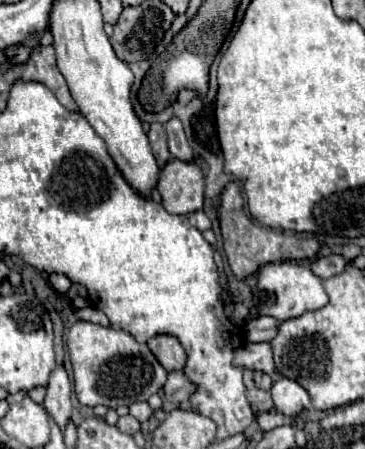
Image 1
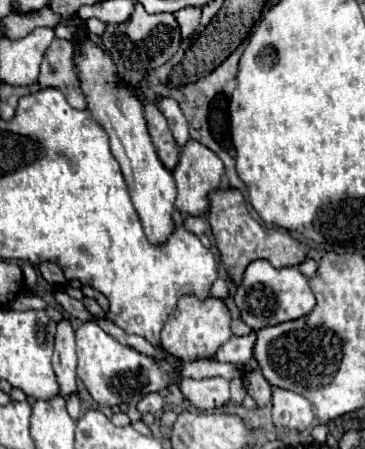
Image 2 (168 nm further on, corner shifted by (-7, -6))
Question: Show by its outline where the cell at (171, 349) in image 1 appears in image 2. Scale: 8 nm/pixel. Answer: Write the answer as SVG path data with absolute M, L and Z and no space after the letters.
M184 294L178 300L176 310L170 314L164 330L162 330L162 338L160 344L174 356L192 362L192 360L200 360L200 358L210 358L216 354L216 350L228 342L228 338L232 336L230 332L230 314L228 308L224 306L224 302L216 296L208 296L208 298L196 298L194 294Z

